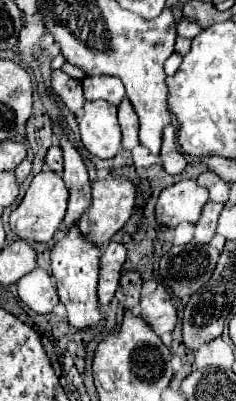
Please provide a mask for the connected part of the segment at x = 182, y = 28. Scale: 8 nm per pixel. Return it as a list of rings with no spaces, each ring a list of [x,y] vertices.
[[[181,16],[179,24],[177,24],[177,34],[185,36],[185,38],[195,38],[201,30],[203,30],[203,26],[199,22],[191,22],[185,16]]]

